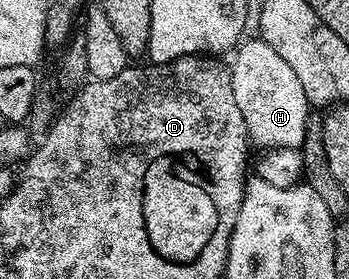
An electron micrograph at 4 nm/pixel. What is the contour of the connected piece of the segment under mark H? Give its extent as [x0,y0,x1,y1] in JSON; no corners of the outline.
[229,40,309,148]

